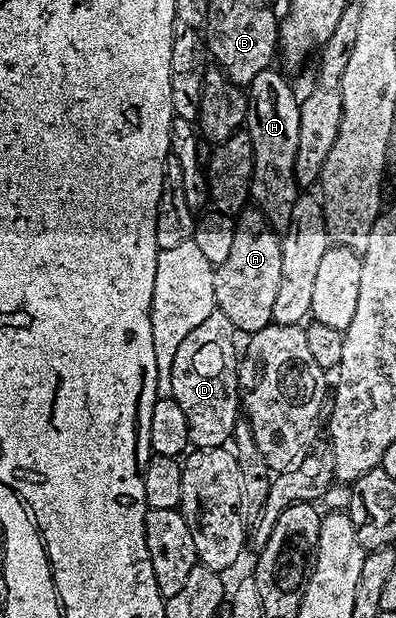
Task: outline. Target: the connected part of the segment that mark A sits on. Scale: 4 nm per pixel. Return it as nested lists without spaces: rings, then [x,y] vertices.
[[[246,206],[236,217],[235,242],[227,262],[216,265],[215,278],[216,311],[227,314],[237,327],[238,333],[252,334],[274,323],[272,310],[275,294],[279,291],[281,273],[281,242],[261,209]]]

